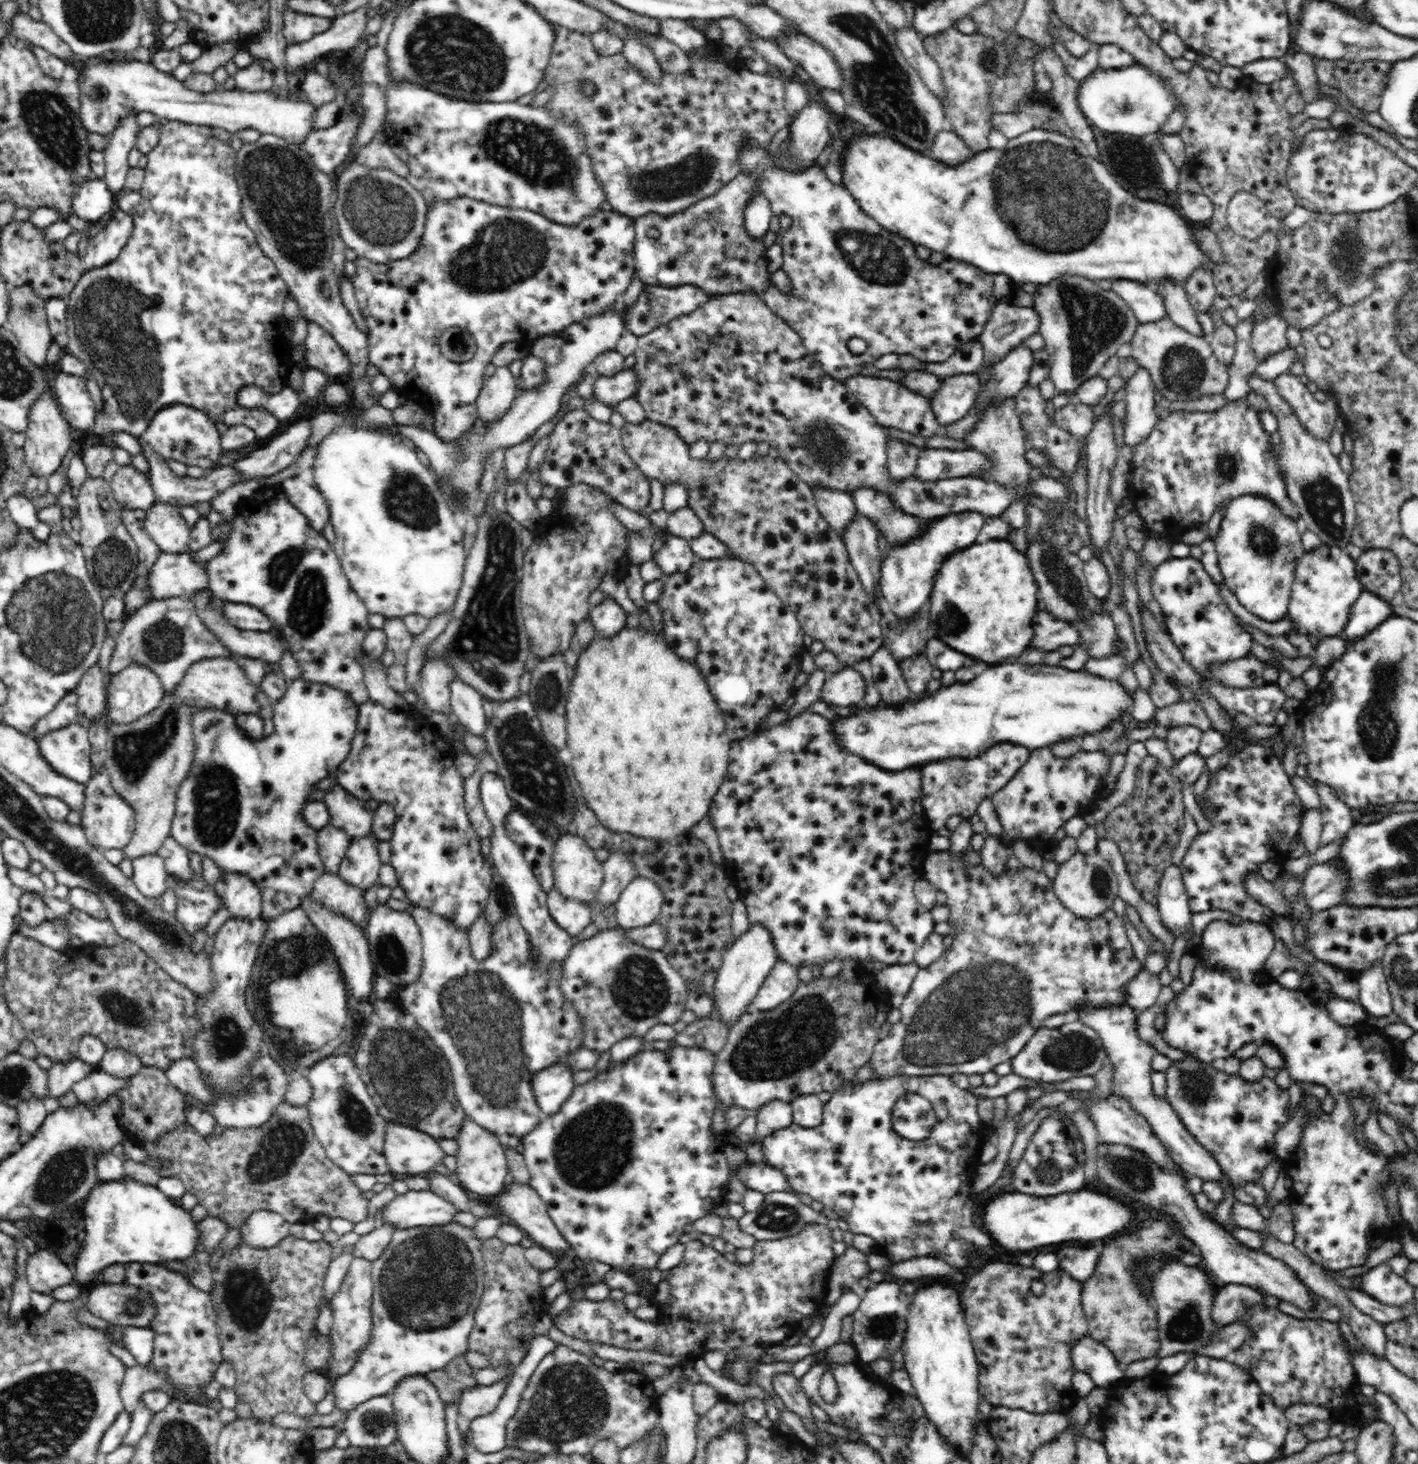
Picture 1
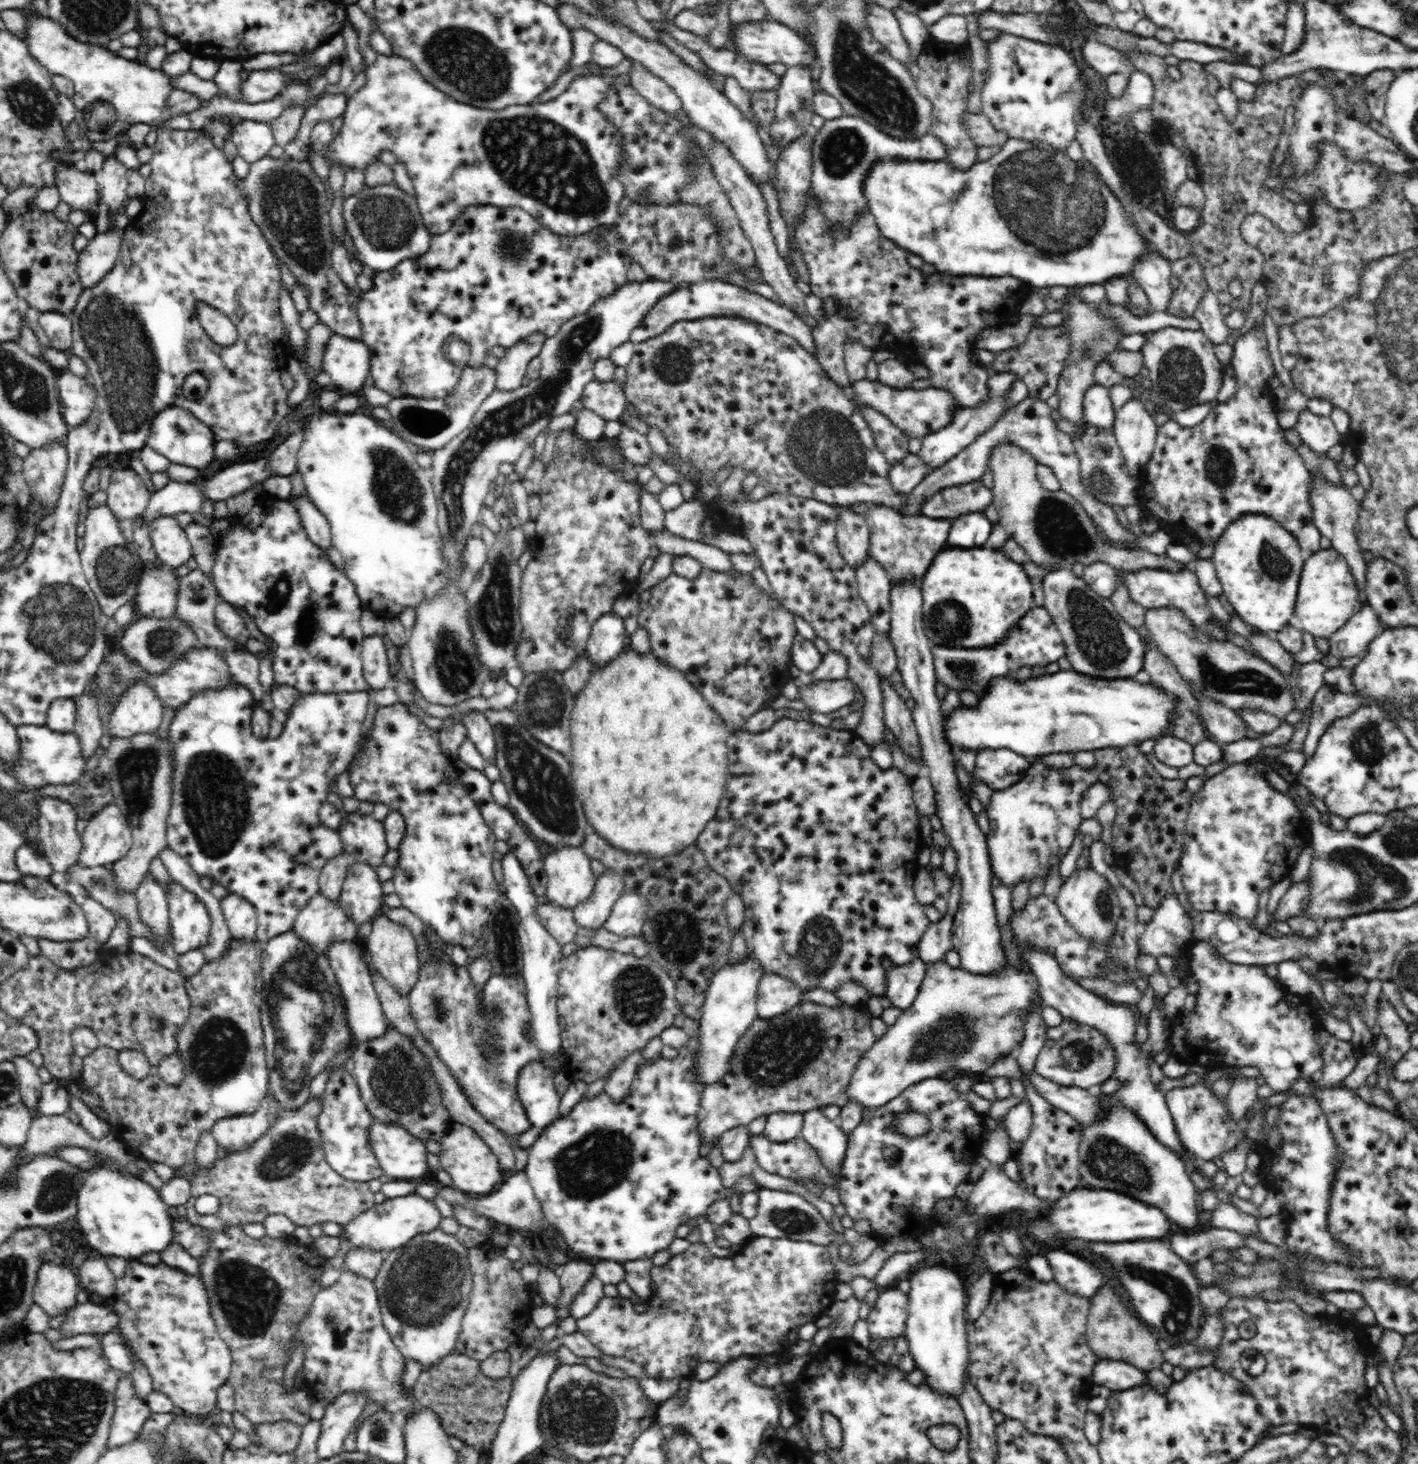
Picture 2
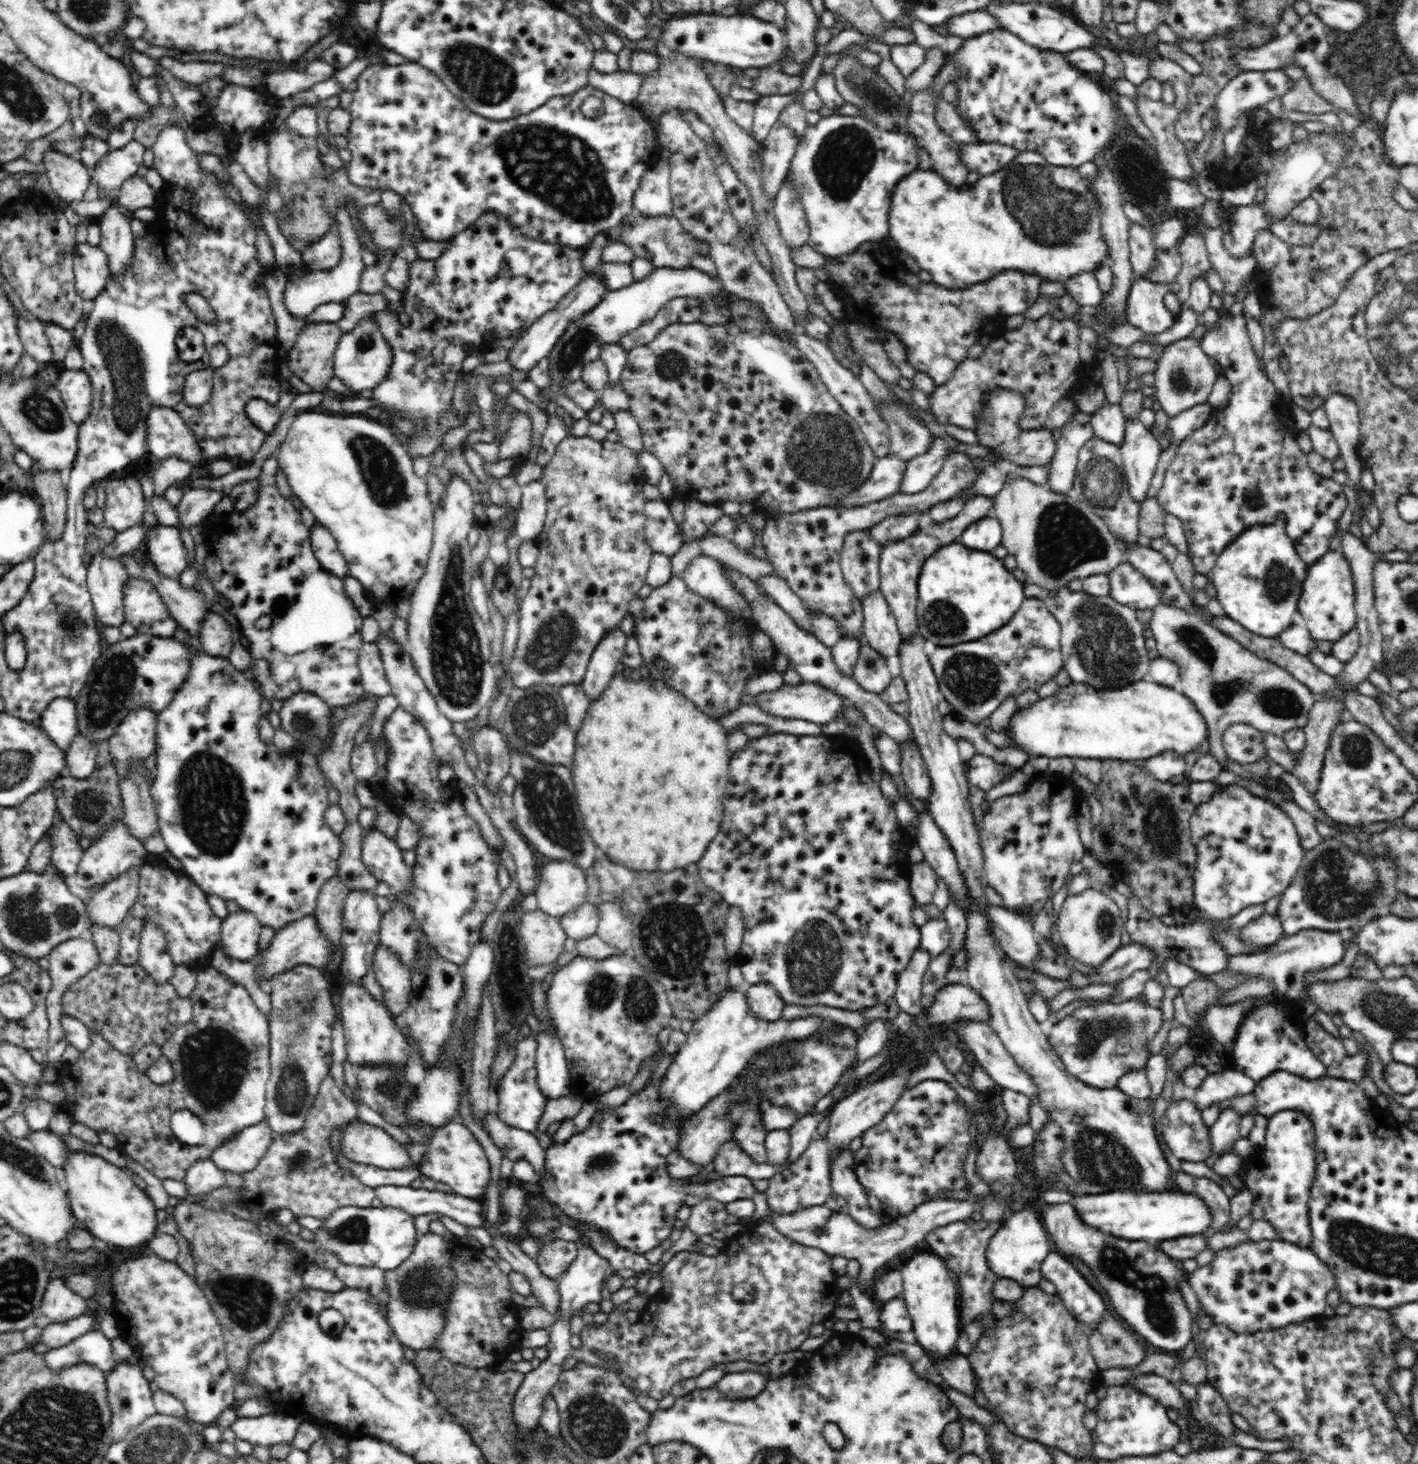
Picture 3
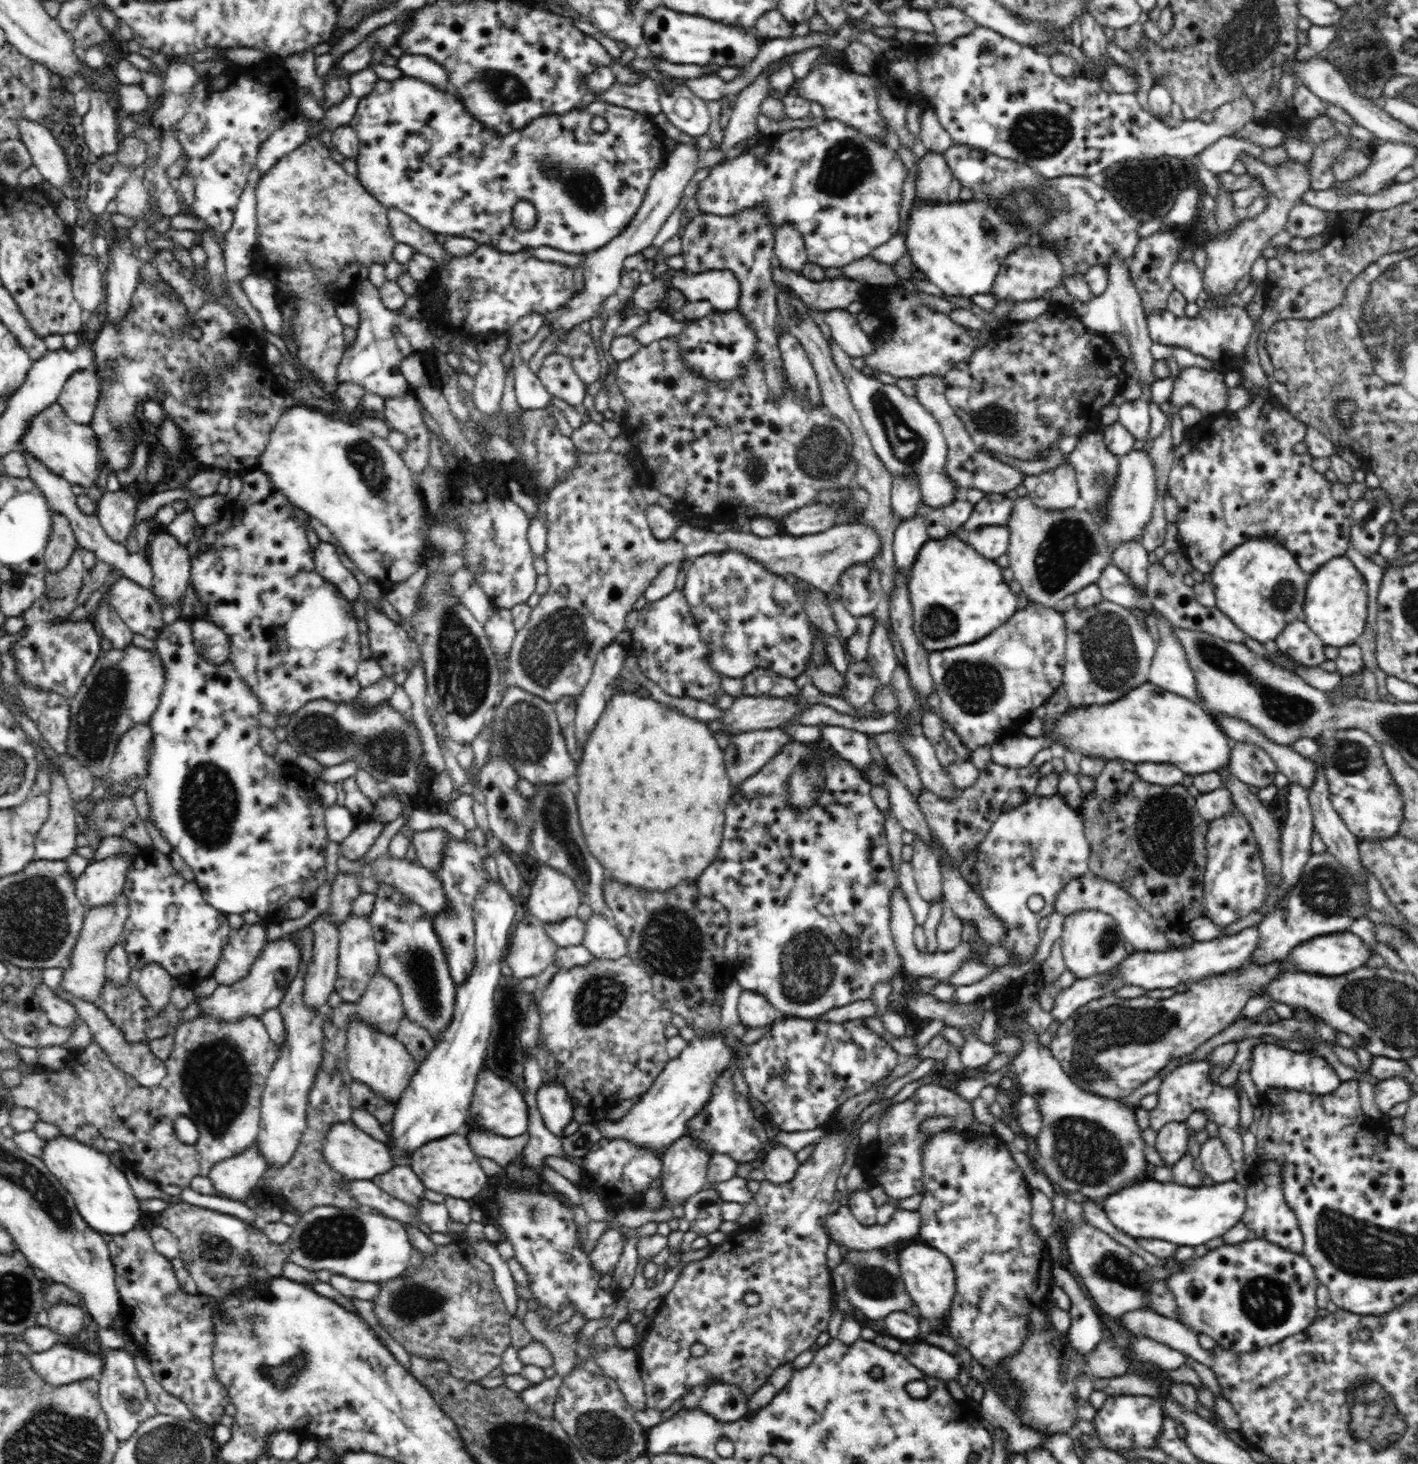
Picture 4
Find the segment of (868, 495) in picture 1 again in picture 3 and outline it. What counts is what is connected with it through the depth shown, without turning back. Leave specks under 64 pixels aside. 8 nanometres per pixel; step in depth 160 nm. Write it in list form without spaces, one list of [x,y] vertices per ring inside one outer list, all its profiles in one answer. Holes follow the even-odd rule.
[[[976,495],[968,500],[958,516],[953,520],[935,524],[933,522],[928,528],[922,528],[914,532],[910,537],[902,541],[890,543],[881,550],[879,559],[879,570],[881,589],[886,603],[895,616],[899,633],[903,640],[910,640],[918,631],[917,623],[917,598],[918,598],[918,577],[922,566],[934,552],[940,548],[957,542],[960,536],[968,528],[968,525],[975,524],[984,518],[991,516],[993,512],[992,497]]]

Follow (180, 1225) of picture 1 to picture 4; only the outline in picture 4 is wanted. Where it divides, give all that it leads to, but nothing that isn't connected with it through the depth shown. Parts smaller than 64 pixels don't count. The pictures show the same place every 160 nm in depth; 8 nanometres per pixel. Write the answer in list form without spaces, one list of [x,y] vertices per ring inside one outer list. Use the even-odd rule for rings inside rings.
[[[61,1135],[46,1141],[40,1157],[60,1184],[66,1187],[75,1200],[78,1213],[95,1231],[121,1235],[132,1230],[140,1222],[140,1216],[144,1213],[140,1210],[140,1200],[134,1195],[125,1173],[118,1169],[107,1154],[73,1137]]]

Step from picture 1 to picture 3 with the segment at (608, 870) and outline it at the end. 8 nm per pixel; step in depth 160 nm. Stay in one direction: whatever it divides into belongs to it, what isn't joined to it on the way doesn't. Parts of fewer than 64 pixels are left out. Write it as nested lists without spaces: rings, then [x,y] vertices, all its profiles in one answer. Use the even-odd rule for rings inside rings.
[[[586,900],[574,912],[559,917],[562,930],[576,941],[594,935],[599,923],[600,905],[594,905]]]

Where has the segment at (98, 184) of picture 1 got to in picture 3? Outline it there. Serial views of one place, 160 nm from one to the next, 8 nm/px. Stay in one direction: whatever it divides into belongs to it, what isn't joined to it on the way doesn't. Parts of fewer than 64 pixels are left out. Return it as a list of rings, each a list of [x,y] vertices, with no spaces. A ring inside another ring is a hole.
[[[51,149],[46,150],[43,163],[52,190],[69,203],[81,201],[91,184],[90,169],[77,157]]]

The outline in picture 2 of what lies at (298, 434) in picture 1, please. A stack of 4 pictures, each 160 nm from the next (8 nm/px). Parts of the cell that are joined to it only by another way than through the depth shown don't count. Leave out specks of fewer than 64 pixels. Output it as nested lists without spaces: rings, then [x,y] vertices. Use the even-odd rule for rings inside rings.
[[[269,458],[245,463],[232,463],[218,471],[211,479],[202,482],[201,490],[207,500],[218,502],[248,490],[256,483],[264,482],[268,476],[271,476]]]

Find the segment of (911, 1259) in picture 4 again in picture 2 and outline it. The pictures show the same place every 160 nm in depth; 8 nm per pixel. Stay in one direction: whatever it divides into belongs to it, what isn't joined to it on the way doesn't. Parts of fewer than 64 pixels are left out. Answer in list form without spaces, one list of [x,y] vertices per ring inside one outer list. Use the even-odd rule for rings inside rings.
[[[940,1264],[922,1267],[908,1277],[908,1308],[904,1337],[916,1369],[925,1374],[926,1385],[938,1395],[959,1398],[968,1381],[967,1282]]]

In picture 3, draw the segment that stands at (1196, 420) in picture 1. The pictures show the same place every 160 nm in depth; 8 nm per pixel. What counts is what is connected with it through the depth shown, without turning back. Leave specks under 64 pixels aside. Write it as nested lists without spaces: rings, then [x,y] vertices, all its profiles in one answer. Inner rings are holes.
[[[1235,309],[1227,316],[1220,316],[1217,320],[1217,325],[1213,328],[1207,328],[1206,334],[1200,338],[1202,350],[1214,361],[1221,366],[1222,373],[1229,381],[1232,387],[1231,396],[1228,404],[1224,407],[1224,410],[1213,413],[1206,422],[1206,426],[1202,425],[1199,429],[1191,432],[1186,438],[1176,442],[1175,456],[1172,462],[1167,465],[1163,485],[1158,494],[1156,494],[1156,501],[1160,504],[1160,507],[1164,509],[1165,514],[1170,513],[1177,516],[1182,521],[1184,535],[1186,535],[1186,541],[1188,541],[1187,556],[1192,561],[1192,565],[1196,567],[1196,571],[1199,574],[1209,576],[1212,568],[1216,565],[1218,556],[1242,533],[1248,528],[1254,525],[1268,525],[1275,523],[1282,523],[1286,535],[1294,542],[1294,547],[1301,558],[1301,561],[1306,565],[1314,565],[1324,554],[1330,551],[1330,538],[1333,538],[1337,533],[1337,526],[1339,526],[1339,520],[1342,516],[1346,506],[1348,506],[1348,500],[1346,494],[1342,491],[1342,485],[1331,478],[1322,477],[1312,471],[1312,468],[1308,465],[1308,457],[1306,453],[1300,451],[1294,432],[1292,428],[1288,428],[1288,421],[1286,416],[1280,412],[1280,399],[1278,390],[1274,387],[1274,383],[1267,377],[1266,371],[1258,367],[1258,360],[1254,354],[1254,348],[1248,336],[1248,327],[1246,327],[1246,319],[1244,314],[1239,309]]]

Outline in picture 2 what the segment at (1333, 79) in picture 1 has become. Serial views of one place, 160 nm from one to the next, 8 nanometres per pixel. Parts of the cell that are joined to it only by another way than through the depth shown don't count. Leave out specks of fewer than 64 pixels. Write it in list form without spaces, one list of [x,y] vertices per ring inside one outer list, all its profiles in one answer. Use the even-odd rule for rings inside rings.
[[[1379,69],[1365,78],[1365,90],[1370,113],[1376,121],[1382,122],[1385,116],[1386,94],[1393,84],[1396,72],[1389,69]]]

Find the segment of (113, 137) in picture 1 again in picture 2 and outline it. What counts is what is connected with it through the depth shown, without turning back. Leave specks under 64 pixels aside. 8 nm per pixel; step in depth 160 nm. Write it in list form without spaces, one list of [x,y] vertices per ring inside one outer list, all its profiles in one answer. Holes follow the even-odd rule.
[[[113,154],[105,159],[104,166],[98,175],[100,196],[108,206],[109,214],[118,214],[124,208],[124,202],[130,198],[127,194],[128,176],[126,168]]]

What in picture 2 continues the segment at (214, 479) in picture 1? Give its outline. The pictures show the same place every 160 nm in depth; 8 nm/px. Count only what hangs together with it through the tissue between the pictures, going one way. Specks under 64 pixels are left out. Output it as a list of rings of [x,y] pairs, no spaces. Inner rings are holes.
[[[168,480],[162,490],[151,494],[148,506],[140,517],[144,523],[150,524],[158,516],[173,516],[178,512],[198,514],[205,500],[201,484]]]

